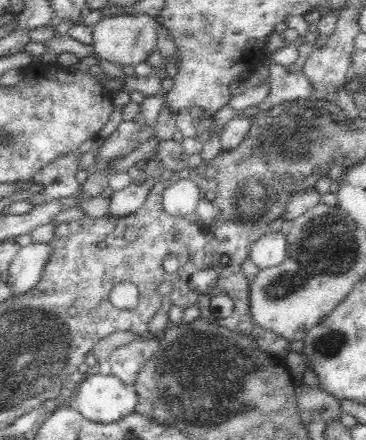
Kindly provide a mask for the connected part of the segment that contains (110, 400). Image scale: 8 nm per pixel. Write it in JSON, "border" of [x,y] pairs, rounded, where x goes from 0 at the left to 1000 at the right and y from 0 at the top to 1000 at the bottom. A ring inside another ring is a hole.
{"border":[[[270,848],[219,852],[213,866],[216,882],[197,918],[235,952],[292,964],[322,957],[369,934],[372,886],[366,875],[350,877],[306,850],[276,852]]]}

